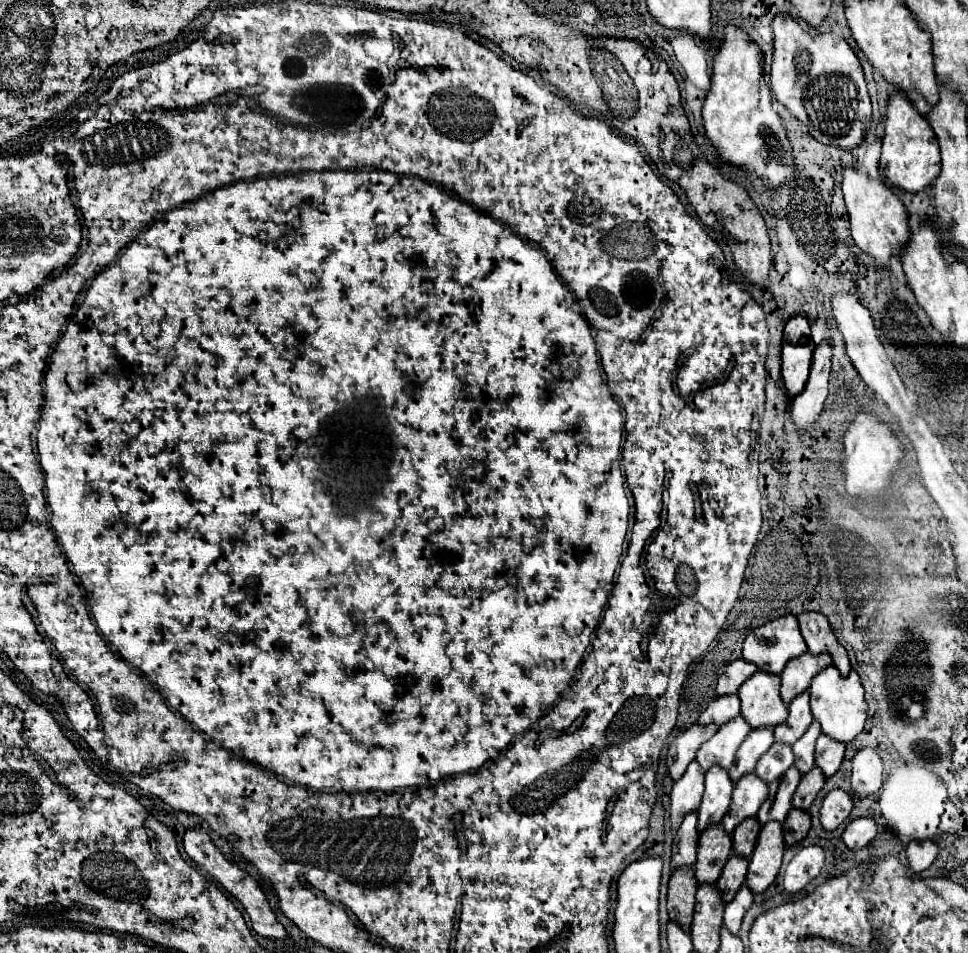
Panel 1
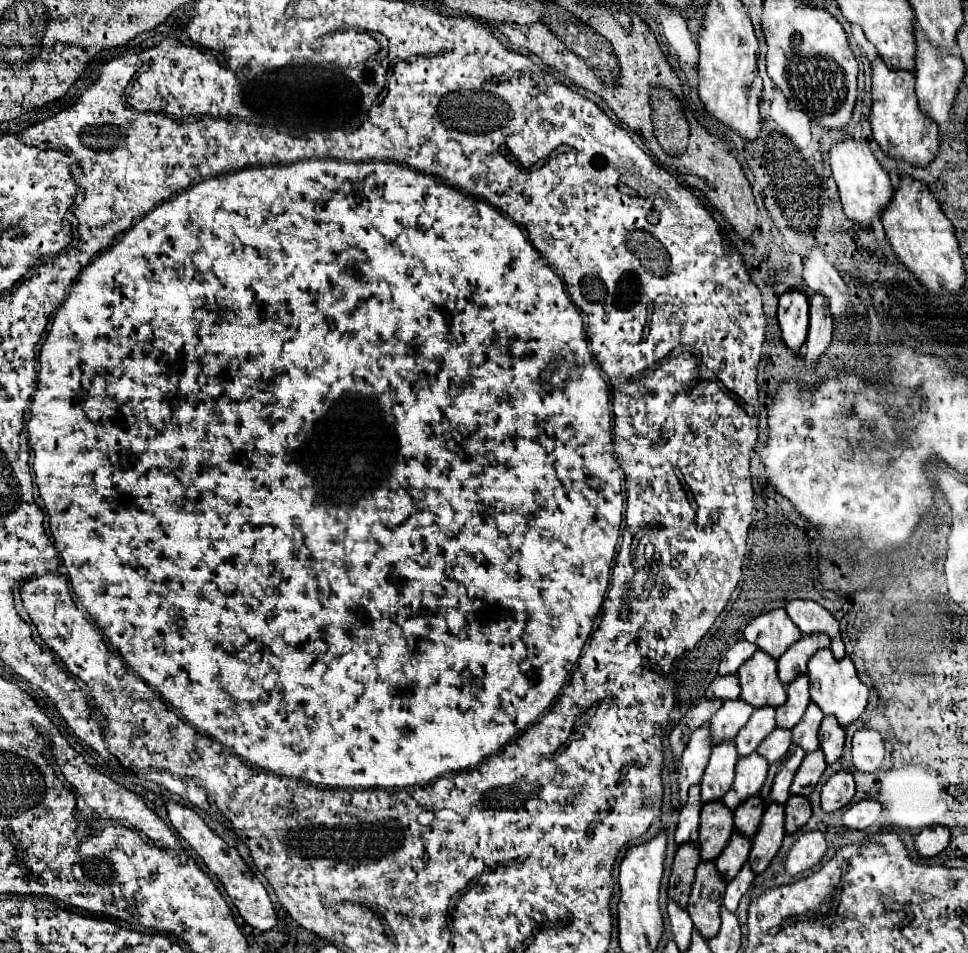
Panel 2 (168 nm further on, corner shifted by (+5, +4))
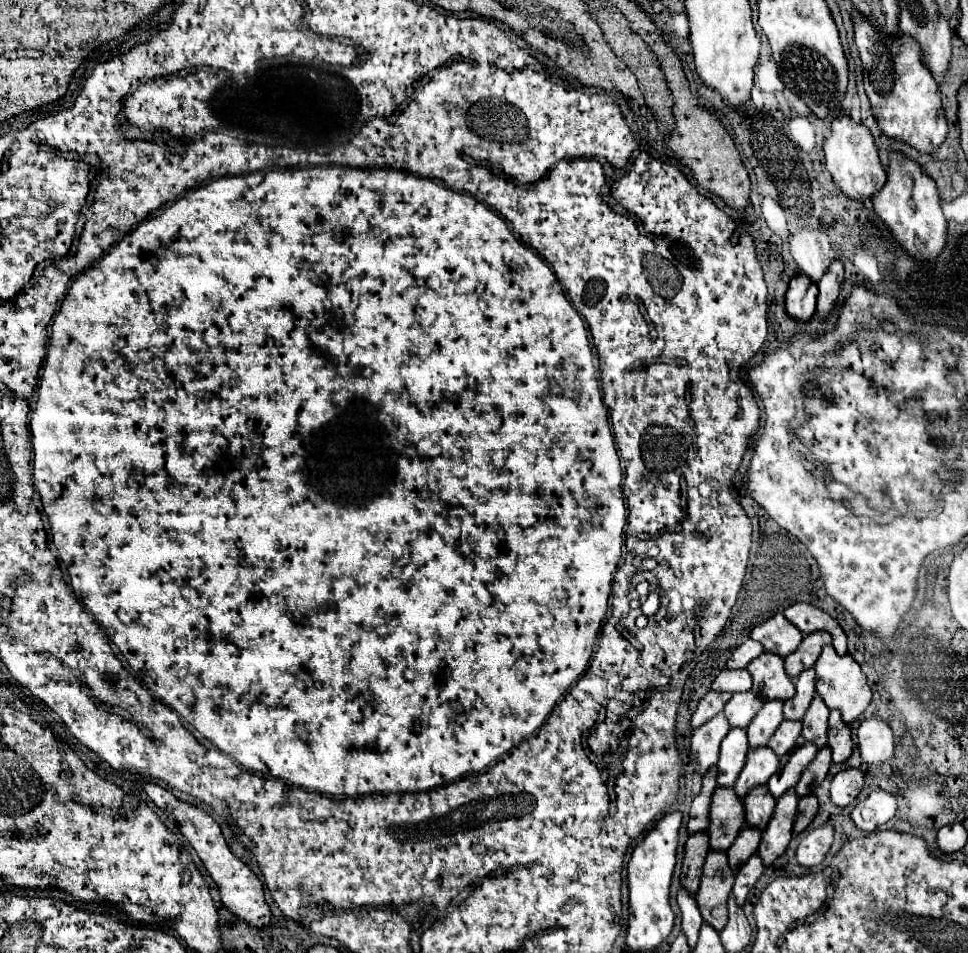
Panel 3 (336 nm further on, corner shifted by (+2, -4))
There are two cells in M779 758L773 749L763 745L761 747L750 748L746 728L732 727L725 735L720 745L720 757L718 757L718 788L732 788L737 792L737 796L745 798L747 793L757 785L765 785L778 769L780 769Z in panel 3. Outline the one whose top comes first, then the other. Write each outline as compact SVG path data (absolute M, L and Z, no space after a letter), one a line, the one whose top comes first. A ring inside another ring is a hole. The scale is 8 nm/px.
M732 727L720 745L720 757L716 765L718 767L718 788L735 786L735 781L745 765L749 748L746 728Z
M766 745L749 748L745 765L732 788L737 792L737 796L745 798L753 787L767 784L770 777L780 769L779 758L773 749Z

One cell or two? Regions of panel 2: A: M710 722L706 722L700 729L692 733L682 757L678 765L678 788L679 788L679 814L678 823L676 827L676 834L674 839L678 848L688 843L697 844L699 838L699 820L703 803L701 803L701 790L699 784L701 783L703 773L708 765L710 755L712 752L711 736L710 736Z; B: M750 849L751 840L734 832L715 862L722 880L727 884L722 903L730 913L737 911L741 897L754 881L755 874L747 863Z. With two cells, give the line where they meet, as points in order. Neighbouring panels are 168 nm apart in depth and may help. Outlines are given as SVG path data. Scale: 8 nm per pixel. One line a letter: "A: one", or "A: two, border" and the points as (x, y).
A: two, border (698, 785), (694, 784), (688, 790), (685, 802), (680, 807)
B: two, border (746, 862), (737, 873), (726, 883)

